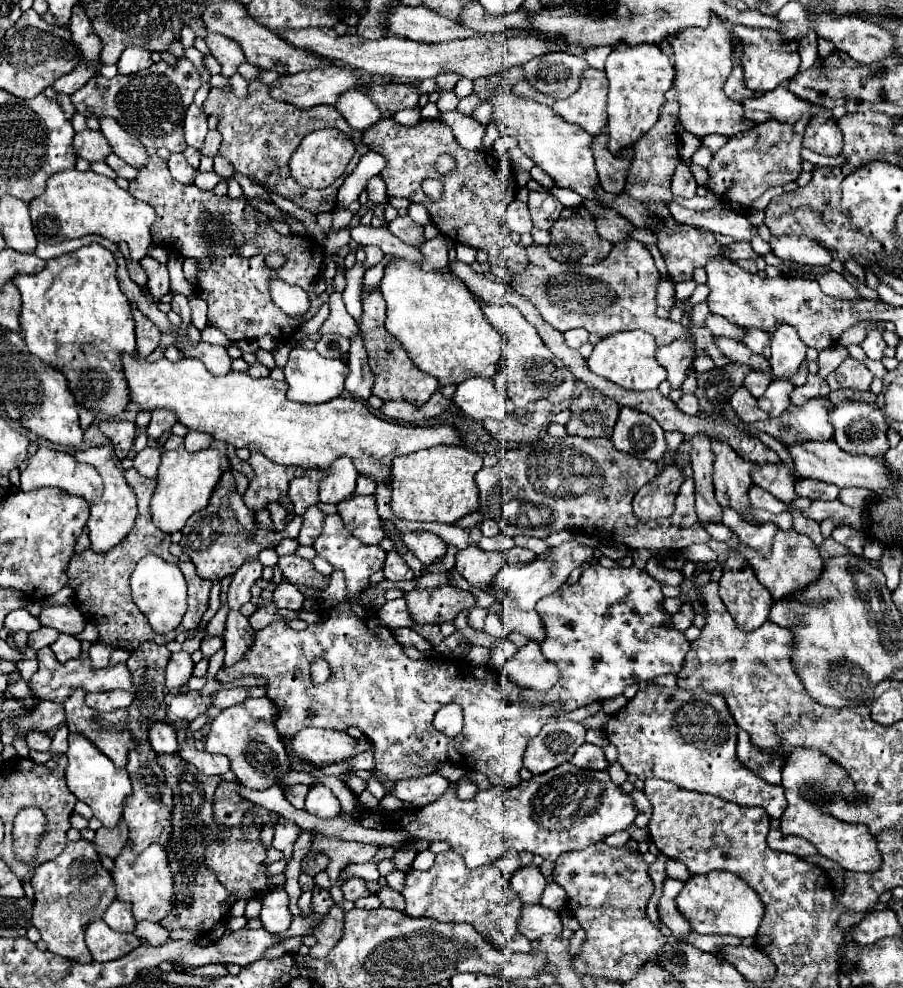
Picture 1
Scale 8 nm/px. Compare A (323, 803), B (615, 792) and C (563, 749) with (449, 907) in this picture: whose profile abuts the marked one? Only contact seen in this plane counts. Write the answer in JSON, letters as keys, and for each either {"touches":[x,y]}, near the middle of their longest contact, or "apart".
{"A":"apart","B":{"touches":[485,864]},"C":"apart"}

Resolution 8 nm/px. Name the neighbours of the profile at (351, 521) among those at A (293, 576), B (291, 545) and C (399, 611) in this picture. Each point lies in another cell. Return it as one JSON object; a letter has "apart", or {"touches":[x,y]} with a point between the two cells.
{"A":"apart","B":"apart","C":"apart"}

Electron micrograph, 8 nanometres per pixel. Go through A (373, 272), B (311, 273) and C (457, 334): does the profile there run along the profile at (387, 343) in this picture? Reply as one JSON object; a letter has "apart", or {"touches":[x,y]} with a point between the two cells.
{"A":{"touches":[369,289]},"B":"apart","C":{"touches":[400,341]}}

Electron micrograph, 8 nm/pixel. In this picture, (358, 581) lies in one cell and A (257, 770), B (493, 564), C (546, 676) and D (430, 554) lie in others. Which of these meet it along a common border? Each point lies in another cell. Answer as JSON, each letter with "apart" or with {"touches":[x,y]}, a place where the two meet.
{"A":{"touches":[276,717]},"B":"apart","C":{"touches":[512,680]},"D":"apart"}

